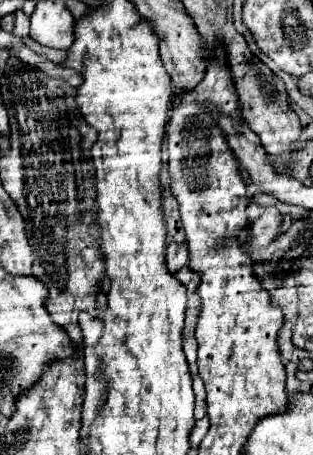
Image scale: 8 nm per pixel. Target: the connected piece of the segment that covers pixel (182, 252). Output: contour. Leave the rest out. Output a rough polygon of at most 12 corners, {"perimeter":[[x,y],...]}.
{"perimeter":[[170,242],[166,264],[172,274],[188,262],[184,242]]}

